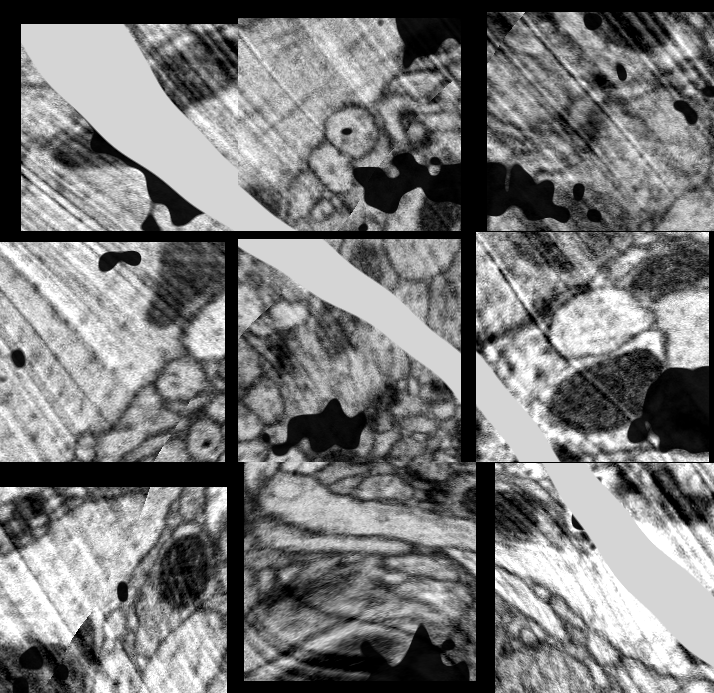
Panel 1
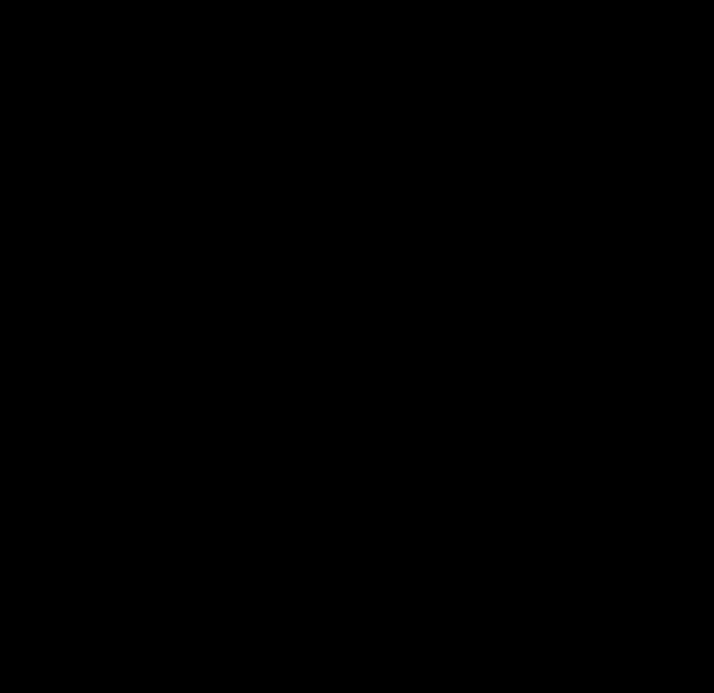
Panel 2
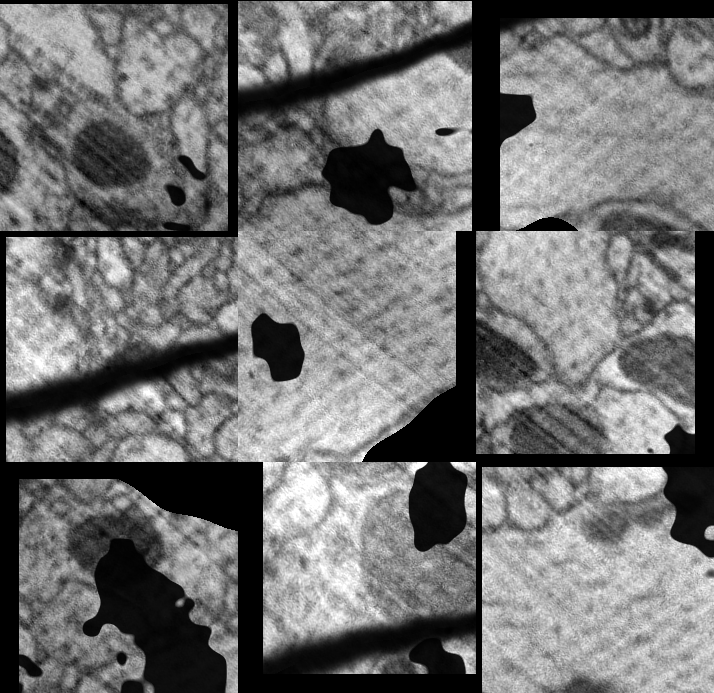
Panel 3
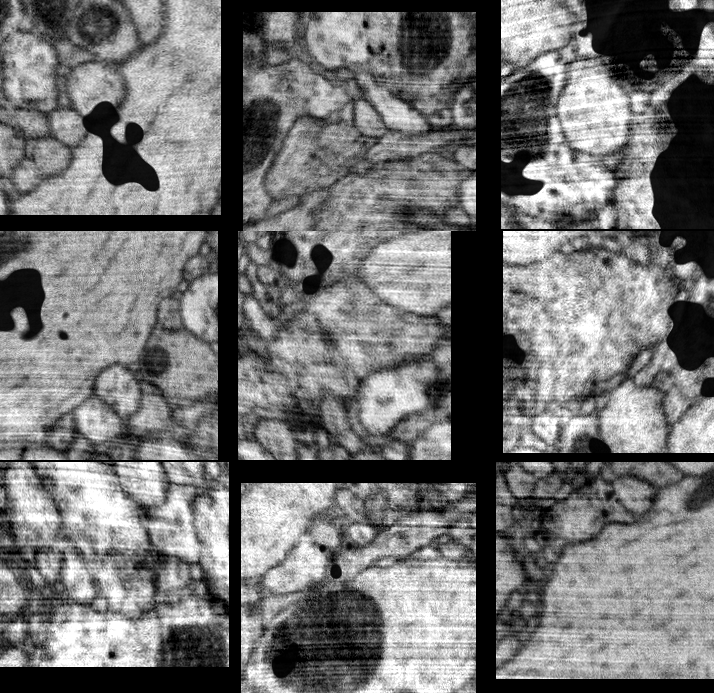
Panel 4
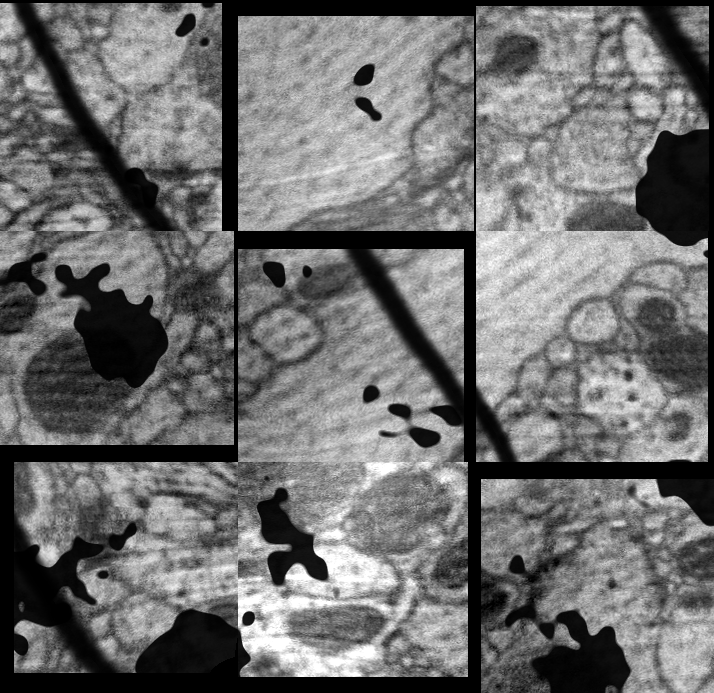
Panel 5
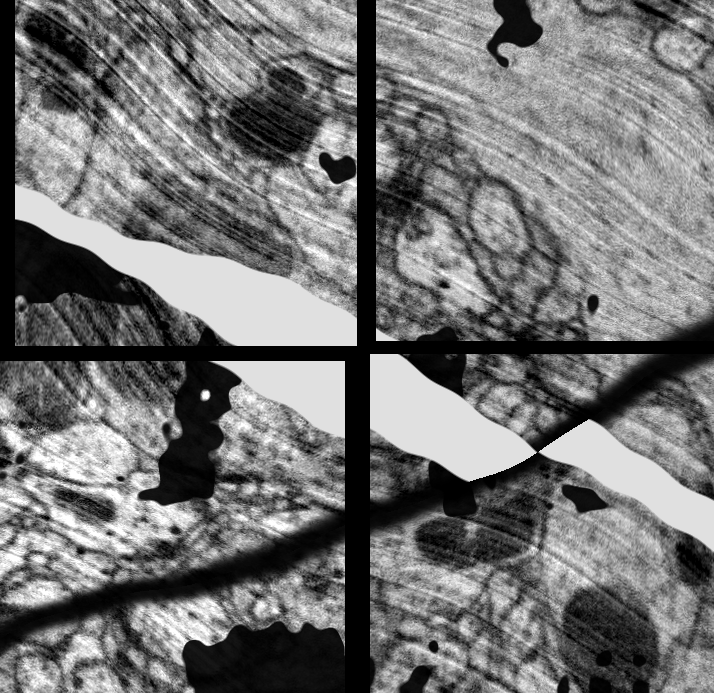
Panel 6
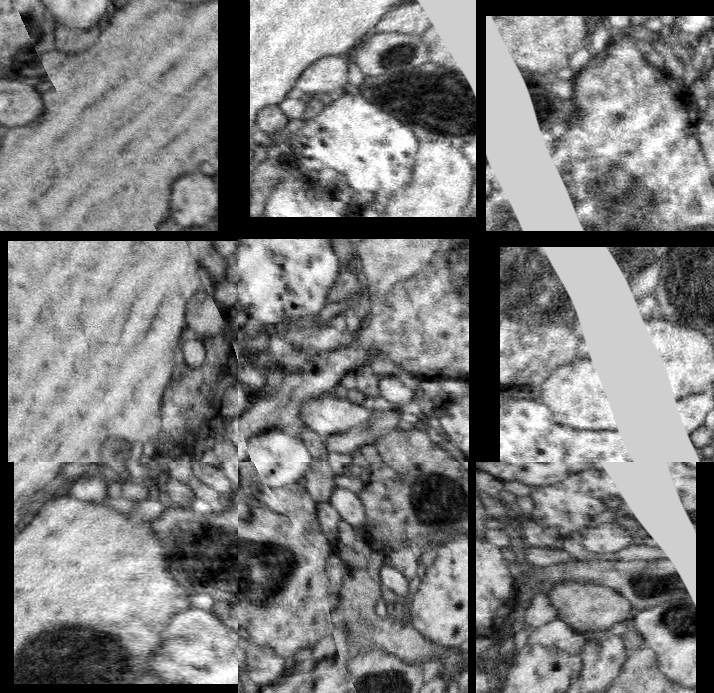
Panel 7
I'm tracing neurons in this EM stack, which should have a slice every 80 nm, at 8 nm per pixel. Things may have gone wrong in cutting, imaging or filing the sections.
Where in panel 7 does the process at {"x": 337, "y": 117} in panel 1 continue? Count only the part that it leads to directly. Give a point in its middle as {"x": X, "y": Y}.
{"x": 328, "y": 75}

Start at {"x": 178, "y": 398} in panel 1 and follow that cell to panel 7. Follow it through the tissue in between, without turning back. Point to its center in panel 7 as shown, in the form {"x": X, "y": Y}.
{"x": 206, "y": 313}

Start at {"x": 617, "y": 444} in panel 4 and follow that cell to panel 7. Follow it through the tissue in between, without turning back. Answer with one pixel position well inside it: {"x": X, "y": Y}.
{"x": 535, "y": 32}

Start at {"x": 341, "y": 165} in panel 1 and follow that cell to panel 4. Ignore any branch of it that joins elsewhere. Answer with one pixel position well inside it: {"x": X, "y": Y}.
{"x": 65, "y": 124}

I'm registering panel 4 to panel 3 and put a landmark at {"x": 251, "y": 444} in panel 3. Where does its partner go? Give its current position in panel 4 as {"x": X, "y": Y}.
{"x": 51, "y": 396}

